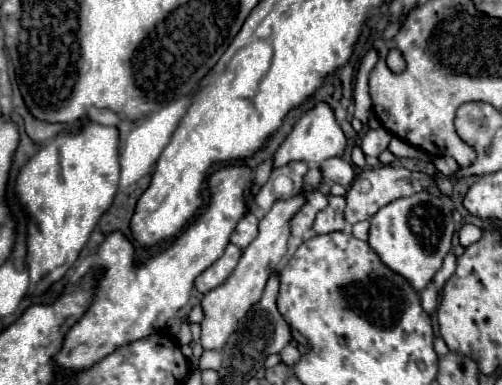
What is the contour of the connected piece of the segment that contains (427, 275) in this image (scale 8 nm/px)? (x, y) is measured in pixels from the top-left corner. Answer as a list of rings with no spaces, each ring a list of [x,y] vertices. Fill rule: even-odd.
[[[421,191],[413,197],[397,199],[385,207],[381,207],[373,219],[369,229],[369,247],[377,253],[381,263],[397,275],[405,277],[413,291],[421,293],[435,277],[435,273],[443,265],[443,257],[451,249],[453,239],[453,203],[449,197],[433,197],[427,191]]]

